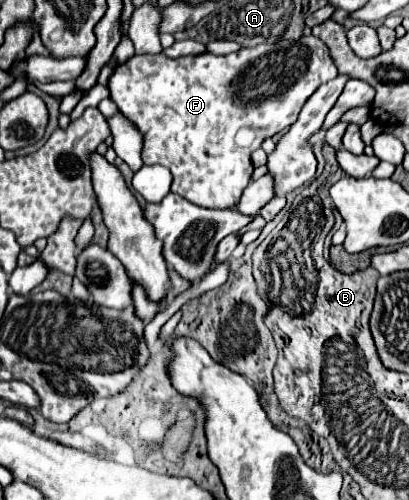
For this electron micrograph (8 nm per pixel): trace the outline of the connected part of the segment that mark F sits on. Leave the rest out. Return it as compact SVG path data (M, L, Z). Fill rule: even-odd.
M309 35L299 41L263 43L223 57L213 53L177 59L163 53L135 55L115 67L109 77L109 91L119 111L145 135L145 165L165 165L173 173L173 193L201 207L233 209L255 171L251 153L259 149L265 139L289 129L317 87L337 75L339 71L331 59L329 47L321 39Z

